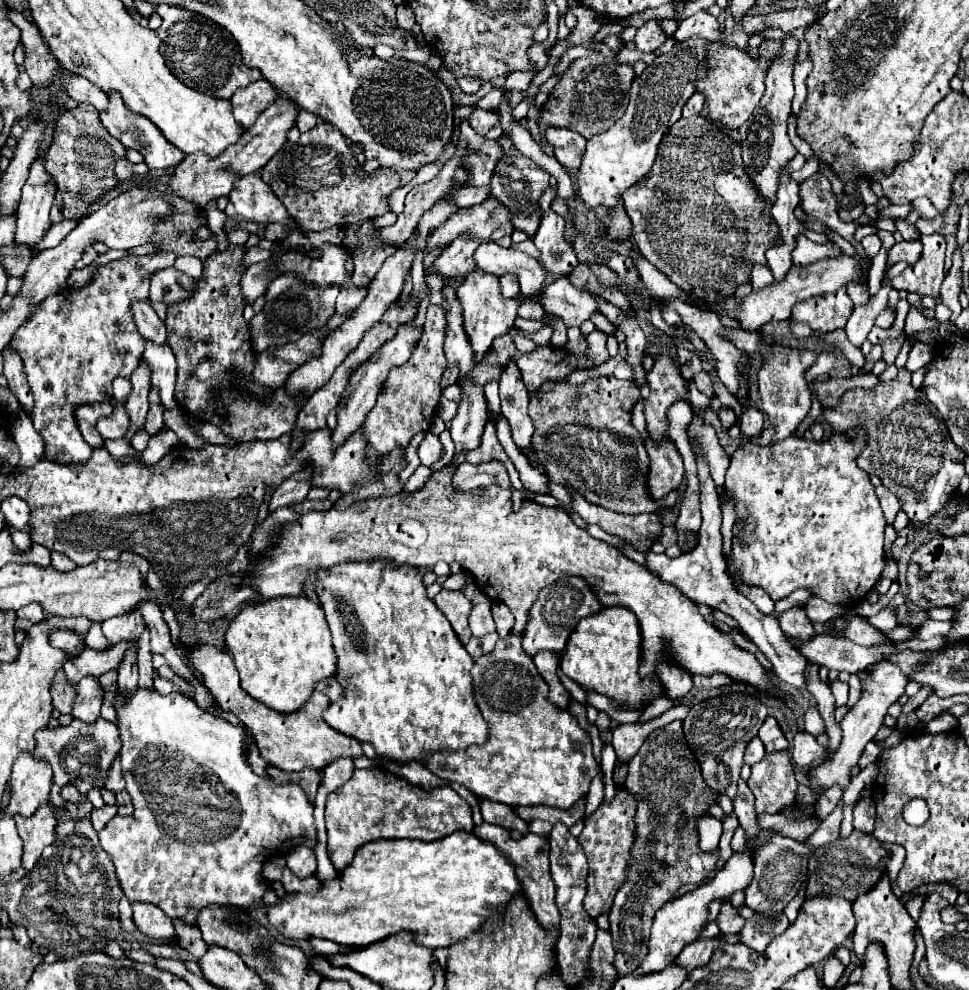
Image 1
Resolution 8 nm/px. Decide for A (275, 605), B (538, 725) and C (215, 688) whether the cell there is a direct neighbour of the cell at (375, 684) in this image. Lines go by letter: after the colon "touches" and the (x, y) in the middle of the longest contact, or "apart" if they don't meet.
A: touches (331, 638)
B: touches (480, 715)
C: touches (334, 728)

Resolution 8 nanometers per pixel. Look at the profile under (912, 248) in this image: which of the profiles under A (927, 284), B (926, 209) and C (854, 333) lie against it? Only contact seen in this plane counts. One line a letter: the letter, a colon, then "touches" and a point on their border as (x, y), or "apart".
A: touches (921, 253)
B: apart
C: touches (902, 261)

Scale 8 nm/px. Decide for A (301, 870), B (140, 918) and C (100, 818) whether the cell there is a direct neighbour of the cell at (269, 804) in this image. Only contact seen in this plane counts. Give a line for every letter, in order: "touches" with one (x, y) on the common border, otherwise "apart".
A: touches (299, 845)
B: touches (156, 907)
C: touches (108, 821)

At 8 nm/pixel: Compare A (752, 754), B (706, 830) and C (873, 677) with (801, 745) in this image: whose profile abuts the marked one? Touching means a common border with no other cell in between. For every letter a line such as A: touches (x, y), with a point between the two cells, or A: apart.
A: apart
B: apart
C: touches (813, 765)

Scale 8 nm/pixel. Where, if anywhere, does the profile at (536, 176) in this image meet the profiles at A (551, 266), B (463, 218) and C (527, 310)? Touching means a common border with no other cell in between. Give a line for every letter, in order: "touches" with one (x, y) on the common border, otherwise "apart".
A: touches (538, 226)
B: touches (502, 206)
C: apart

